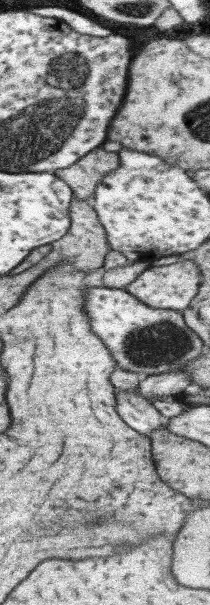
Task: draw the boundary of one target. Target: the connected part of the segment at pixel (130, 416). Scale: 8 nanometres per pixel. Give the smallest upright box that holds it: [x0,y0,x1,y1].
[116,391,164,439]

